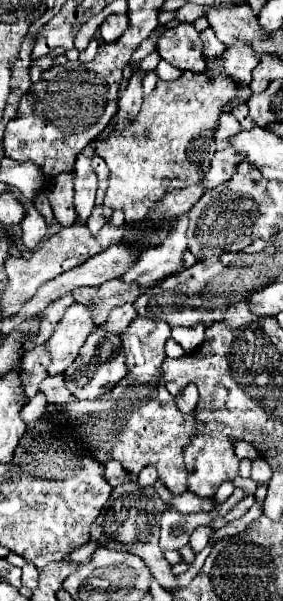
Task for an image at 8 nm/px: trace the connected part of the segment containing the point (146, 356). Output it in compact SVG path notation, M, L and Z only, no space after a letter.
M135 318L125 332L121 332L121 342L125 350L125 364L127 364L127 374L125 378L107 394L99 396L97 400L71 400L59 410L53 410L45 414L47 424L63 426L71 430L73 436L83 442L83 446L89 446L87 452L93 456L97 462L107 464L109 460L117 460L123 464L123 468L131 474L139 474L145 466L155 466L159 480L167 486L169 492L173 494L183 494L187 492L187 468L183 462L183 452L191 444L197 428L197 420L193 414L183 414L177 404L175 396L169 394L169 390L163 384L163 374L161 374L161 362L165 360L165 342L171 336L171 326L163 320L151 320L151 318Z

